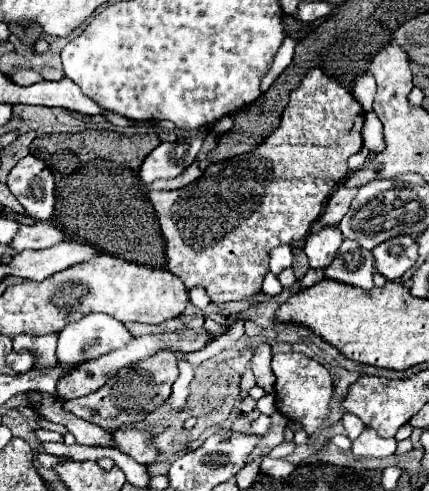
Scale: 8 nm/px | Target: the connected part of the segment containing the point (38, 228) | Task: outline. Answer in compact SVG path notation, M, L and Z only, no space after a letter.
M36 222L32 226L20 226L20 232L12 238L8 246L16 252L22 252L24 248L32 248L32 250L50 248L62 240L64 240L64 232L58 226L54 226L52 222Z

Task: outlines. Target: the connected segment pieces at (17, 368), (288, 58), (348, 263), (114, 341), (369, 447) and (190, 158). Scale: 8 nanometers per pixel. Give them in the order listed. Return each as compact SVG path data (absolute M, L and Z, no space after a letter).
M20 350L20 352L10 352L6 354L6 364L16 372L16 374L22 374L22 372L28 372L32 370L32 366L36 364L36 356L32 356L32 352L26 352L26 350Z
M286 38L286 40L282 42L282 46L278 48L278 52L276 52L276 56L274 56L274 60L272 60L272 66L268 68L268 72L266 72L264 78L262 78L260 92L266 92L266 90L272 86L272 82L284 72L284 68L292 62L294 46L296 46L296 40L294 40L294 38Z
M344 240L336 252L334 262L324 270L324 274L330 280L370 290L374 286L374 256L358 242Z
M88 314L58 334L58 362L78 364L94 360L132 340L130 332L112 316Z
M364 428L364 432L352 442L352 452L362 458L384 458L392 456L396 450L394 438L380 438L372 428Z
M202 128L194 138L190 138L190 142L162 142L152 154L146 156L140 180L144 184L152 184L158 178L176 178L182 174L182 170L194 162L206 134L208 128Z

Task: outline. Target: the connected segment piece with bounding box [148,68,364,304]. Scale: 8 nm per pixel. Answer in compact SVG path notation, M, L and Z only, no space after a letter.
M310 68L300 86L290 94L280 126L256 150L208 166L206 174L186 188L148 192L166 240L166 268L182 278L188 290L202 286L214 304L252 300L260 292L268 272L270 250L280 242L292 246L304 240L336 184L348 176L346 160L362 148L362 124L364 110L352 92L320 68Z

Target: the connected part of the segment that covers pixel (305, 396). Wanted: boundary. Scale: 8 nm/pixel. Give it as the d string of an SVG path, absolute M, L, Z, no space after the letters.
M298 352L276 354L272 358L272 370L276 374L276 406L278 406L278 410L284 416L288 416L290 420L300 420L304 424L304 430L308 432L308 436L314 434L330 412L330 402L334 396L332 374L314 358L308 358Z

